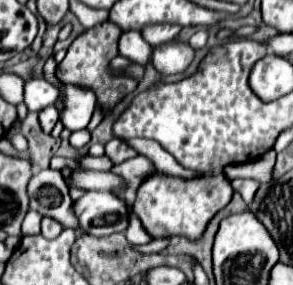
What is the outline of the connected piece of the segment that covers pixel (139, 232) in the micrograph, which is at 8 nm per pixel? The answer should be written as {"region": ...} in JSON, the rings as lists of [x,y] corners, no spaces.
{"region":[[[128,203],[129,208],[129,225],[127,227],[127,241],[131,245],[145,245],[149,241],[153,241],[153,237],[145,231],[145,227],[141,225],[141,221],[137,219],[137,215],[133,213],[131,205]]]}

